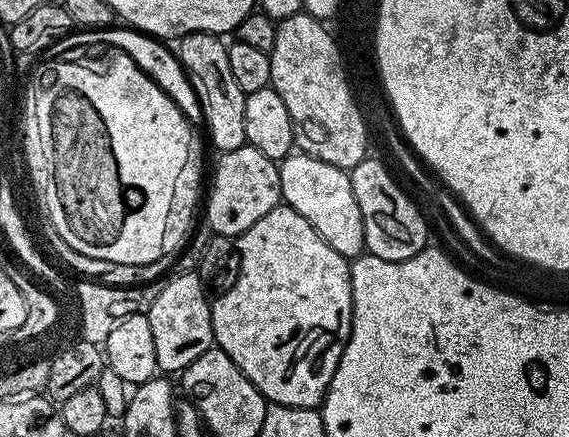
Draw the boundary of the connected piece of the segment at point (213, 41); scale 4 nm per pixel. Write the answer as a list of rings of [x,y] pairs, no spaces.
[[[186,33],[178,38],[177,56],[179,64],[191,78],[191,85],[199,97],[199,105],[203,109],[202,124],[207,125],[207,137],[211,145],[219,149],[220,154],[237,151],[247,144],[245,135],[245,99],[247,94],[237,87],[237,79],[233,79],[233,71],[229,71],[228,46],[223,45],[224,38],[213,33]]]

